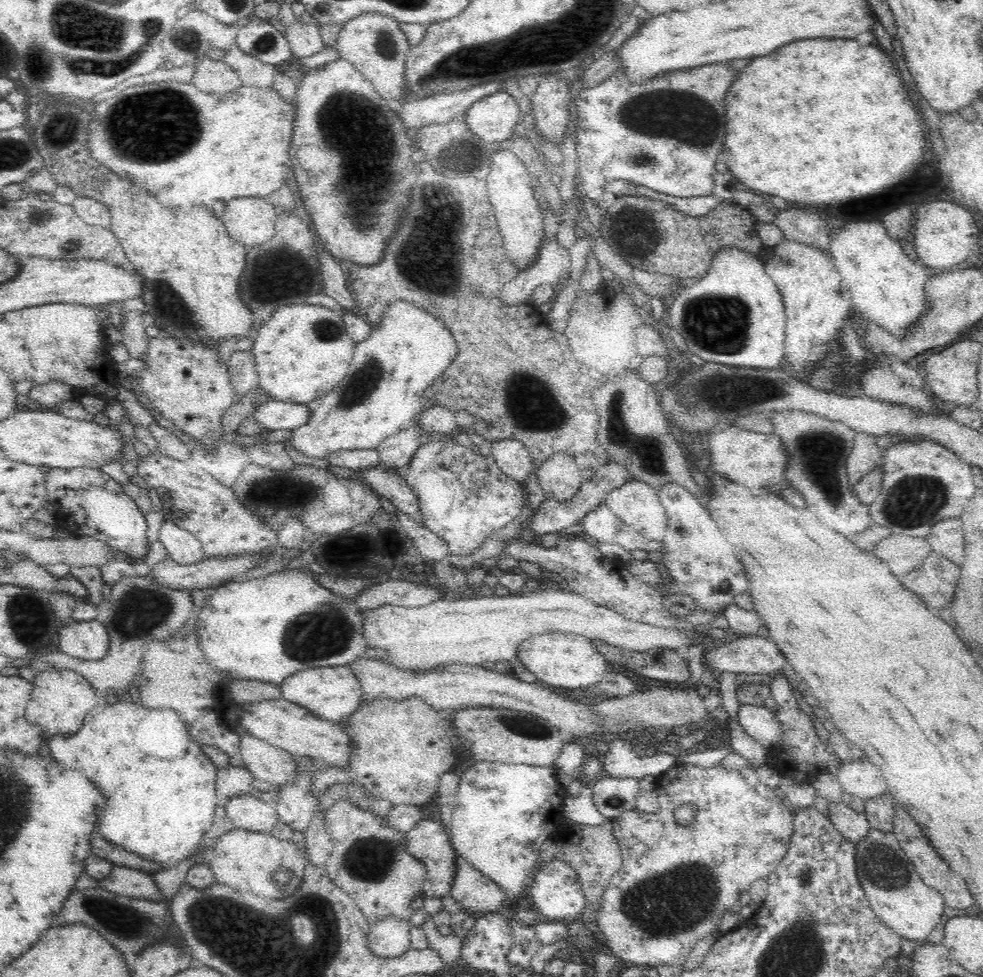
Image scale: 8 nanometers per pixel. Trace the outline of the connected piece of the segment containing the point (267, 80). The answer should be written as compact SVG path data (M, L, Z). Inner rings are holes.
M237 44L228 48L222 60L236 72L244 86L273 88L276 66L261 62L244 52Z

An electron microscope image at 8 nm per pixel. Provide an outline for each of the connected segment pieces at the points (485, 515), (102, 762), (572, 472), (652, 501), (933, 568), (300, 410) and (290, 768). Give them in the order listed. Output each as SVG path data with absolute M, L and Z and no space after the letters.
M433 437L410 461L405 480L418 497L423 526L444 540L451 555L470 557L490 536L527 511L524 487L502 472L487 451L464 448L453 438Z
M111 700L111 701L105 701L97 704L92 708L92 710L89 710L90 714L94 714L94 716L88 716L88 720L86 720L86 724L82 726L82 730L78 732L78 734L74 734L74 736L70 736L70 738L52 738L50 740L50 752L52 752L52 758L56 760L56 762L60 762L62 766L68 766L70 770L78 770L82 776L86 776L86 778L90 778L98 788L100 788L100 794L102 794L102 798L104 798L104 804L108 804L106 808L110 810L108 814L104 814L104 816L108 816L108 818L104 818L104 820L110 820L110 822L100 822L98 824L98 832L106 838L106 840L110 840L113 844L116 846L121 846L124 848L124 850L129 850L130 852L133 852L134 854L137 854L138 856L141 856L142 858L150 858L152 861L158 861L161 866L164 866L164 868L172 867L173 865L176 865L177 863L180 863L181 861L184 861L186 858L189 858L196 852L196 848L200 846L200 842L202 842L202 838L204 838L204 834L212 828L213 825L213 816L215 815L215 808L217 807L220 799L217 794L217 790L215 789L215 782L217 779L217 772L219 767L217 767L205 754L202 752L201 746L202 744L196 744L194 740L188 736L188 732L186 732L187 728L184 722L180 720L180 716L174 712L174 710L146 710L144 706L140 706L140 704L126 704L126 702L120 702L120 700Z
M560 453L552 454L546 461L536 470L544 494L559 501L574 498L585 479L576 459L572 455Z
M632 479L620 488L610 489L603 503L647 540L660 542L664 538L667 514L656 489L650 484Z
M930 553L922 564L906 573L904 586L918 594L926 604L934 608L949 609L955 598L955 590L961 575L961 567L949 558Z
M272 399L258 406L252 418L262 429L282 436L298 426L304 426L310 420L310 409L302 404Z
M248 732L240 735L240 742L244 767L254 778L270 782L274 786L291 783L295 779L297 762L293 754Z

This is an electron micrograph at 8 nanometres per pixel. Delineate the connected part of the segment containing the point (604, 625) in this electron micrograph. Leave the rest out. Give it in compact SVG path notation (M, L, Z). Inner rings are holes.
M552 584L544 586L528 593L507 593L493 594L491 591L478 591L464 595L463 597L446 597L440 599L440 602L432 602L422 608L408 608L405 606L396 606L386 604L378 606L374 610L368 610L363 614L363 632L368 640L370 650L367 650L364 656L384 660L400 666L402 669L430 670L440 664L468 664L476 666L482 662L504 662L504 660L514 660L520 642L528 640L533 636L546 633L574 633L582 635L591 641L596 639L611 644L615 647L628 649L636 652L657 651L661 648L668 648L686 652L695 647L698 651L698 644L702 642L702 636L691 634L687 630L676 630L675 628L664 628L654 626L642 621L635 621L621 614L618 614L611 608L600 606L592 601L582 597L582 595L564 588L561 584Z

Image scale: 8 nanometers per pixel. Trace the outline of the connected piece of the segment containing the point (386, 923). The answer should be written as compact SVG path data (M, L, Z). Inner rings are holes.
M399 917L384 918L379 924L372 925L368 933L368 949L381 958L395 958L410 949L412 922Z

